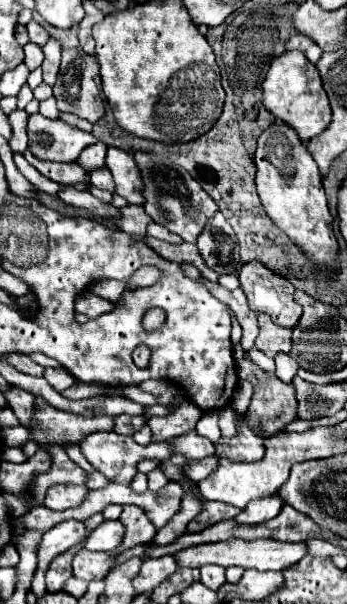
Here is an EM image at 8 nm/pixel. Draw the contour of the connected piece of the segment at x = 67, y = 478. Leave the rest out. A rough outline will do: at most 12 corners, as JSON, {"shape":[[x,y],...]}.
{"shape":[[47,444],[49,472],[31,486],[37,504],[53,484],[87,484],[83,472],[59,444]]}

